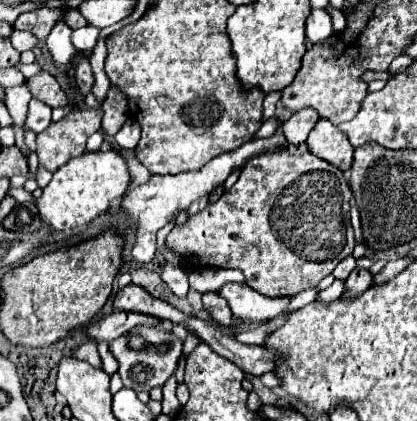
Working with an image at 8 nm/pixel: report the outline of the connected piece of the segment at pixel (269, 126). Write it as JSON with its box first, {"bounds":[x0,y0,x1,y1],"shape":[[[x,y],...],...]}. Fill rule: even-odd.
{"bounds":[256,116,280,138],"shape":[[[272,116],[270,120],[264,122],[264,126],[260,128],[260,132],[256,132],[256,138],[266,138],[266,136],[272,136],[276,130],[280,128],[280,122],[276,116]]]}

